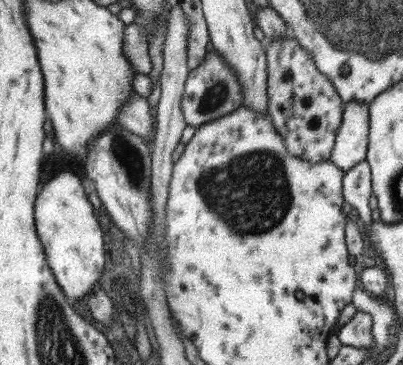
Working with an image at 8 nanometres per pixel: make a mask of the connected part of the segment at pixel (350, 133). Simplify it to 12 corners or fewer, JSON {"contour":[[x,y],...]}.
{"contour":[[364,100],[343,104],[329,160],[344,173],[365,158]]}

